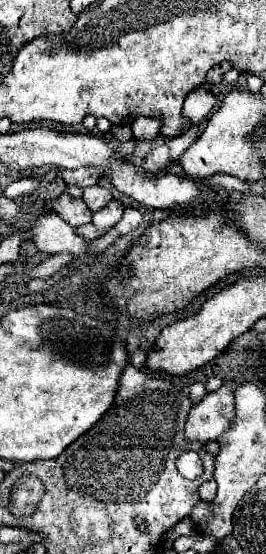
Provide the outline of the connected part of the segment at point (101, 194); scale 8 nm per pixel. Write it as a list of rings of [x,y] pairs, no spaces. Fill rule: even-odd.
[[[99,185],[85,188],[82,198],[92,213],[104,209],[110,203],[110,199],[113,199],[110,191]]]

